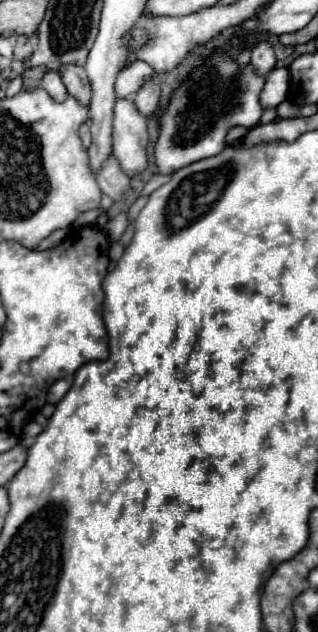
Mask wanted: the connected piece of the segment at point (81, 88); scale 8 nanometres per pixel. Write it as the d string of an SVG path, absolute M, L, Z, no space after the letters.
M60 65L58 71L60 71L60 79L66 85L68 93L74 95L82 105L90 105L92 89L90 89L84 67L80 67L80 65Z

